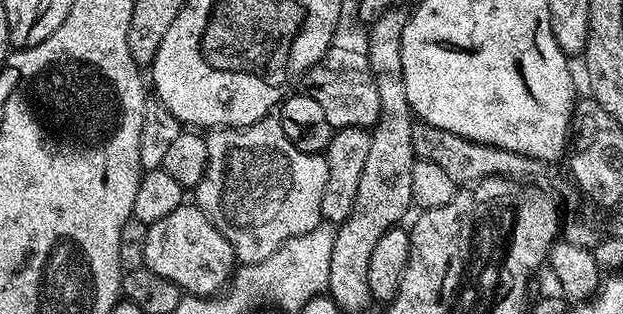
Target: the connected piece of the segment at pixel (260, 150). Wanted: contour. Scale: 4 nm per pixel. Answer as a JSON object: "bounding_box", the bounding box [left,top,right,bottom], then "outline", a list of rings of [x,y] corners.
{"bounding_box":[193,115,329,266],"outline":[[[269,115],[264,121],[253,123],[244,129],[213,129],[206,134],[207,150],[209,151],[209,159],[205,167],[205,175],[201,179],[201,183],[196,185],[193,190],[194,204],[209,219],[209,223],[213,223],[213,227],[217,227],[217,231],[221,231],[221,235],[225,235],[225,239],[229,239],[229,247],[233,247],[235,252],[235,260],[240,266],[256,265],[265,259],[269,259],[269,255],[273,255],[273,251],[277,251],[289,239],[297,239],[298,237],[307,237],[311,235],[318,225],[323,221],[323,212],[321,211],[321,195],[325,195],[325,183],[329,179],[329,167],[327,159],[323,153],[306,153],[297,147],[293,147],[293,143],[289,143],[289,139],[285,135],[285,131],[281,127],[278,116]]]}

